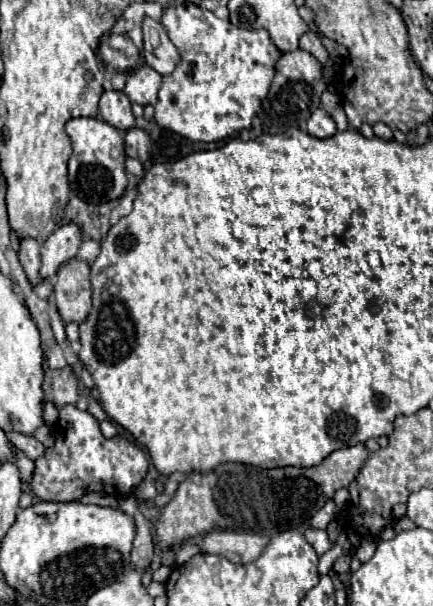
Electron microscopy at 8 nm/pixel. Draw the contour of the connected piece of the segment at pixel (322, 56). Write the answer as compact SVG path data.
M309 30L307 34L301 36L301 40L299 40L299 48L311 52L321 64L327 64L327 62L329 62L329 54L327 54L325 46L321 44L321 38L319 38L319 34L317 34L315 30Z

